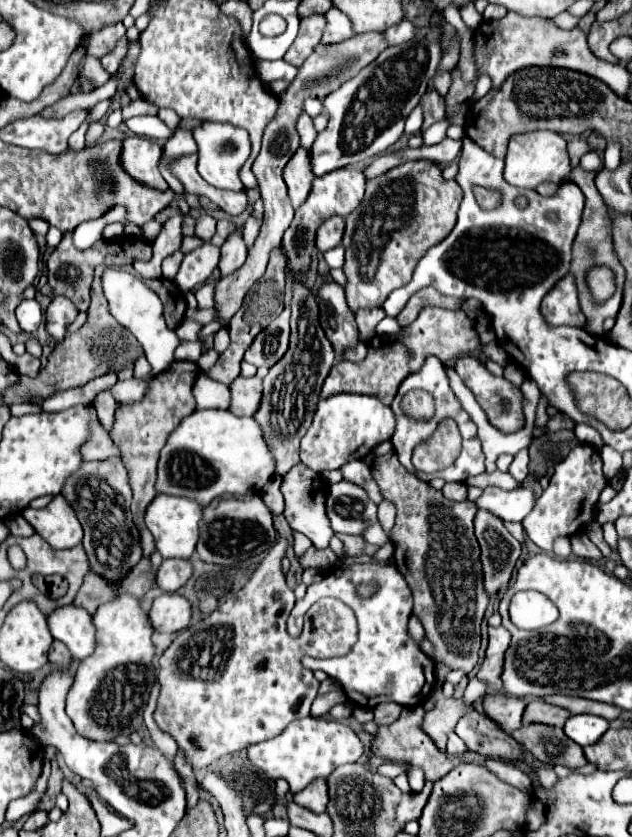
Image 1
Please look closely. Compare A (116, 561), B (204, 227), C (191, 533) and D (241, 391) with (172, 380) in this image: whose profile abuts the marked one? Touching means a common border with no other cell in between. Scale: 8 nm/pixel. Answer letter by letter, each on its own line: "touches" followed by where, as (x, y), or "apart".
A: touches (130, 505)
B: apart
C: touches (146, 525)
D: apart

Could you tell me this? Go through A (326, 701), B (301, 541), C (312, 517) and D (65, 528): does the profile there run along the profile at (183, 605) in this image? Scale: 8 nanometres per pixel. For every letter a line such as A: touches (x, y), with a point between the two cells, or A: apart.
A: apart
B: apart
C: apart
D: apart

